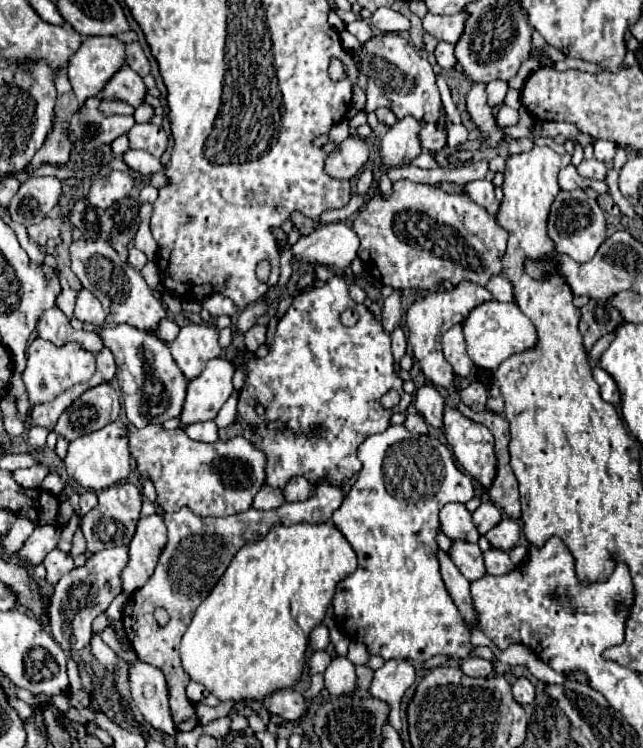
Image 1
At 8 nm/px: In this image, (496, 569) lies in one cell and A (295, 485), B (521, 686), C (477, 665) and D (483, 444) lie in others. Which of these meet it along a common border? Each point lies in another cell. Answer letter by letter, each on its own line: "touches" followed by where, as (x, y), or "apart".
A: apart
B: apart
C: apart
D: apart

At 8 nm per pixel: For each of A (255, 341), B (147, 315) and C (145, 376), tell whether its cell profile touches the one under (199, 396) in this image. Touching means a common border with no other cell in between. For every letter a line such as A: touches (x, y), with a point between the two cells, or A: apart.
A: apart
B: apart
C: touches (184, 398)

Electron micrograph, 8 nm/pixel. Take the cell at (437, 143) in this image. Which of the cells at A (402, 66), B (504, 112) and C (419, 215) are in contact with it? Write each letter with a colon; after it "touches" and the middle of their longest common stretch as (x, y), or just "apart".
A: touches (433, 121)
B: apart
C: apart

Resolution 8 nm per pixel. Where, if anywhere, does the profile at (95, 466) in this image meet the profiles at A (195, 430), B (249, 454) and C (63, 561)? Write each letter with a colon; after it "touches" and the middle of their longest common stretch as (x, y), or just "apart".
A: apart
B: touches (128, 447)
C: apart

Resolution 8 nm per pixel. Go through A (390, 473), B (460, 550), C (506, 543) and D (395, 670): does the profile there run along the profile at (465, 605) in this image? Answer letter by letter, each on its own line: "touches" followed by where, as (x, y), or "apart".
A: touches (447, 591)
B: touches (457, 568)
C: apart
D: apart

